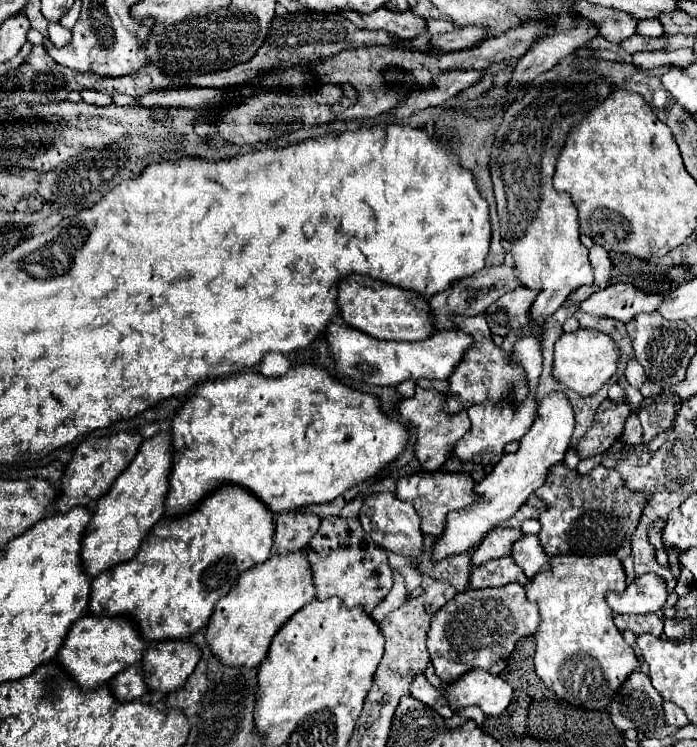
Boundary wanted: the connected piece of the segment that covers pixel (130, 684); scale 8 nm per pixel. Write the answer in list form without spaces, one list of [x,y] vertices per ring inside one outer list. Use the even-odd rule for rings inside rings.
[[[139,664],[129,666],[127,670],[119,672],[115,676],[115,680],[109,682],[109,686],[111,686],[111,692],[115,694],[115,698],[119,698],[119,702],[131,702],[131,700],[143,698],[149,692]]]

